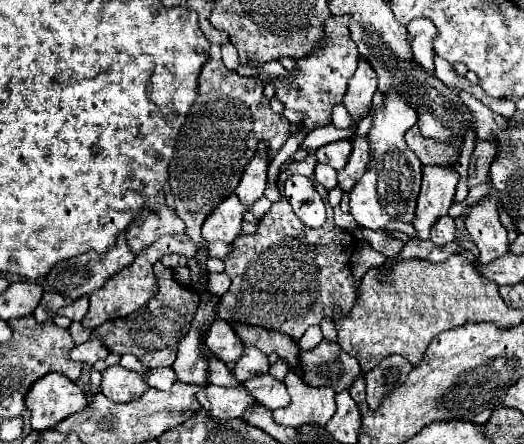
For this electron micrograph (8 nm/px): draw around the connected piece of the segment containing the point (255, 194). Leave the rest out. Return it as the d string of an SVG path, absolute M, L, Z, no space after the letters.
M259 145L259 151L247 165L235 195L241 199L245 207L249 207L263 197L265 185L267 185L267 153L265 153L265 145Z

